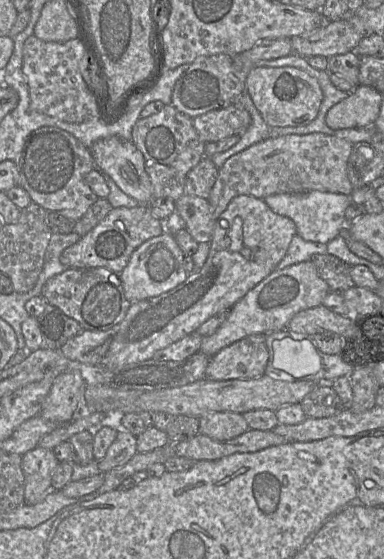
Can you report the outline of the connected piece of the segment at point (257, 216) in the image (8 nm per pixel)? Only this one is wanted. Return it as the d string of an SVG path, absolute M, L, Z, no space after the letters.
M246 195L233 198L215 224L209 242L209 254L201 270L192 272L183 283L168 292L131 302L124 319L115 329L110 347L100 365L114 369L152 359L157 351L195 332L210 317L223 311L229 311L252 288L276 270L295 235L297 231L294 222L274 213L262 199Z

